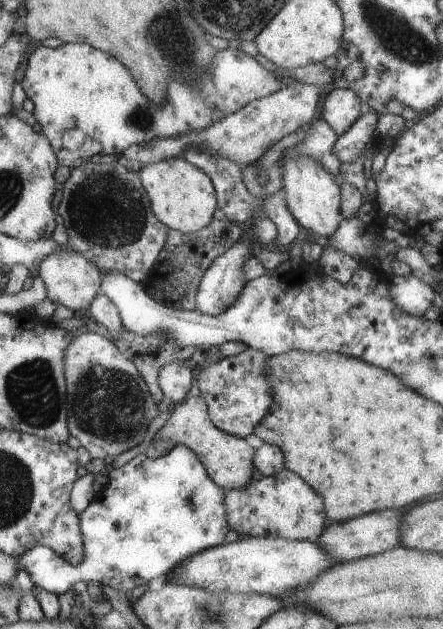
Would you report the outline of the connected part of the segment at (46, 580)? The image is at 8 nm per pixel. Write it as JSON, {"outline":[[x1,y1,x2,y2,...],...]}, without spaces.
{"outline":[[175,445,167,454,157,458,137,454,121,467,110,469,108,478,102,491,94,496,84,511,78,513,83,555,76,565,70,565,46,546,34,546,17,558,18,566,30,574,34,586,60,595,77,581,96,581,115,587,112,581,116,584,116,581,126,579,130,581,131,590,158,575,168,575,178,562,188,559,189,555,220,545,229,530,223,502,224,490,210,479,198,457,185,445]]}

